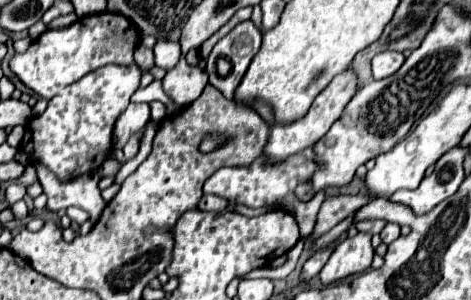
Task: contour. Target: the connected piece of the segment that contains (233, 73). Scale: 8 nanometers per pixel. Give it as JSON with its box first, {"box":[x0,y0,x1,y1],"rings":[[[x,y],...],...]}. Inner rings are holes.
{"box":[205,20,261,98],"rings":[[[251,20],[239,22],[235,30],[231,30],[213,46],[209,58],[205,60],[205,72],[209,74],[209,82],[219,88],[225,98],[233,98],[233,92],[247,72],[259,46],[261,32]]]}

